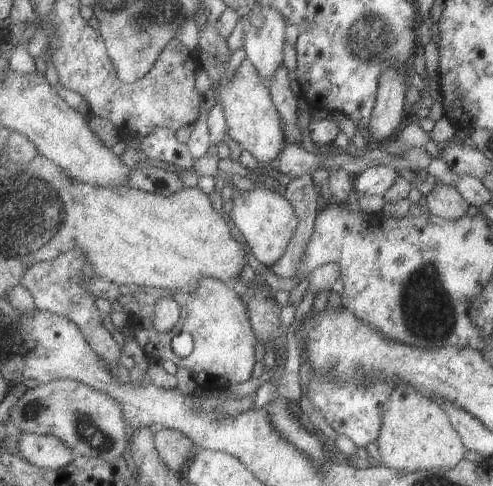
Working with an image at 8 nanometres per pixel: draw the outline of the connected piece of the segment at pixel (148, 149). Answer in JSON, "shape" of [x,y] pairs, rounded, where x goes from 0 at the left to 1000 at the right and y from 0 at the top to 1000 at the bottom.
{"shape":[[[312,263],[304,276],[288,280],[284,292],[284,305],[300,327],[327,329],[373,348],[385,348],[398,331],[381,296],[363,292],[345,263]]]}

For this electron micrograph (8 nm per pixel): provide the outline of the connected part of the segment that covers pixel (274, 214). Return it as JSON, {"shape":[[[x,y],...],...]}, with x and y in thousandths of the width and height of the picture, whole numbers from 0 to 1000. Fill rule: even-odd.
{"shape":[[[535,387],[503,393],[487,389],[487,395],[460,420],[460,434],[493,481],[507,519],[525,539],[542,547],[552,547],[572,531],[596,486],[596,473],[604,469],[600,432],[592,428],[588,416],[576,407],[576,401]]]}

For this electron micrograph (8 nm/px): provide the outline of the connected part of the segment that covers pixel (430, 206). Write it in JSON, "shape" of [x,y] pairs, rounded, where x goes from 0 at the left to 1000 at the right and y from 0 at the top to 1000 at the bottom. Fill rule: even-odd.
{"shape":[[[892,377],[864,403],[866,432],[909,453],[929,453],[945,442],[951,416],[917,381]]]}

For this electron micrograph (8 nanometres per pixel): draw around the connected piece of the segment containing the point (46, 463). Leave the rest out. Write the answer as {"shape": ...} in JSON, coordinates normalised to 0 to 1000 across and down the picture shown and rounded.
{"shape":[[[47,889],[41,901],[41,936],[65,955],[122,967],[150,951],[148,922],[116,897]]]}

